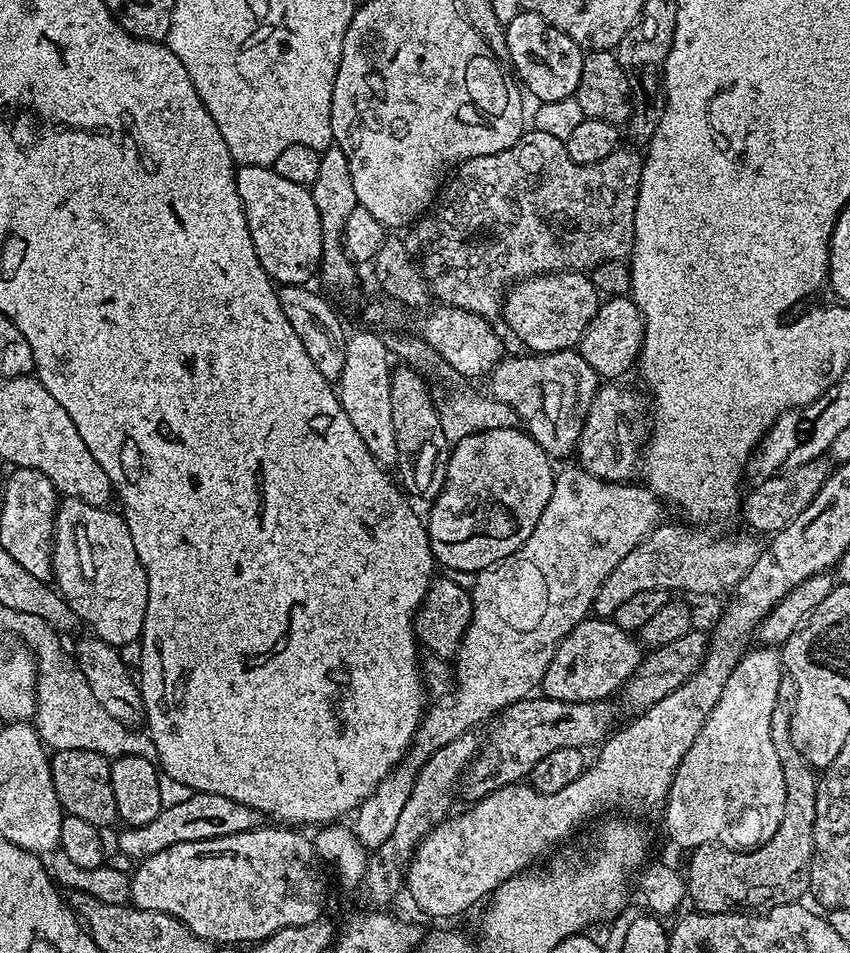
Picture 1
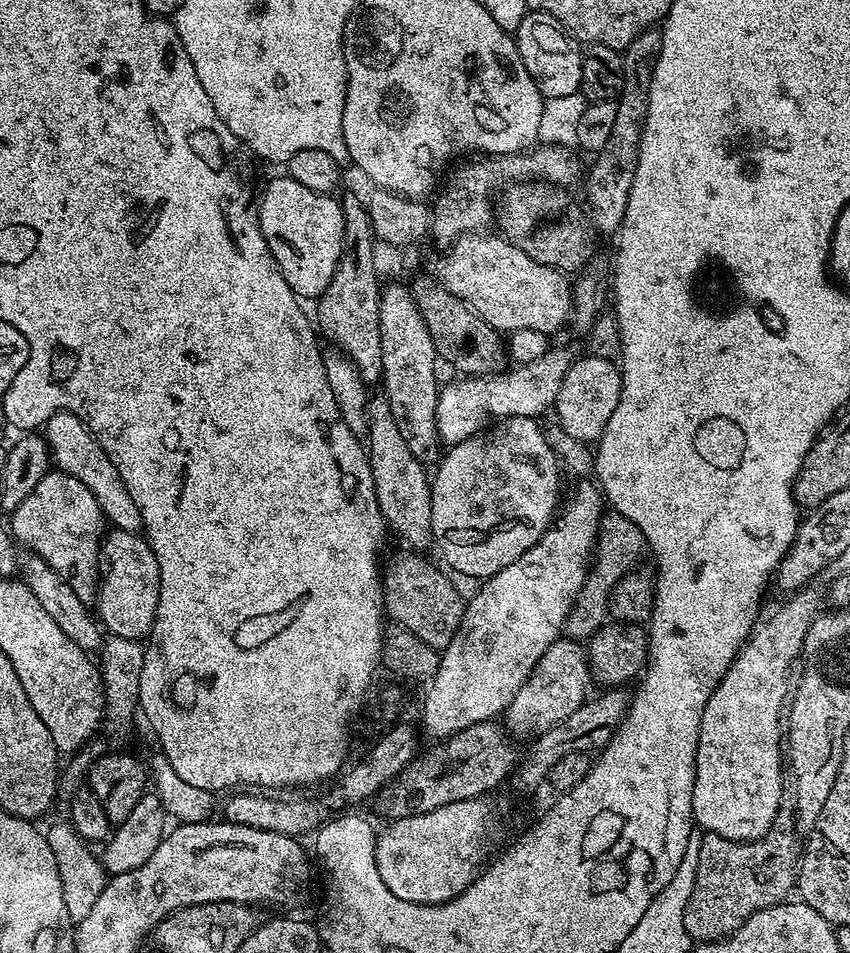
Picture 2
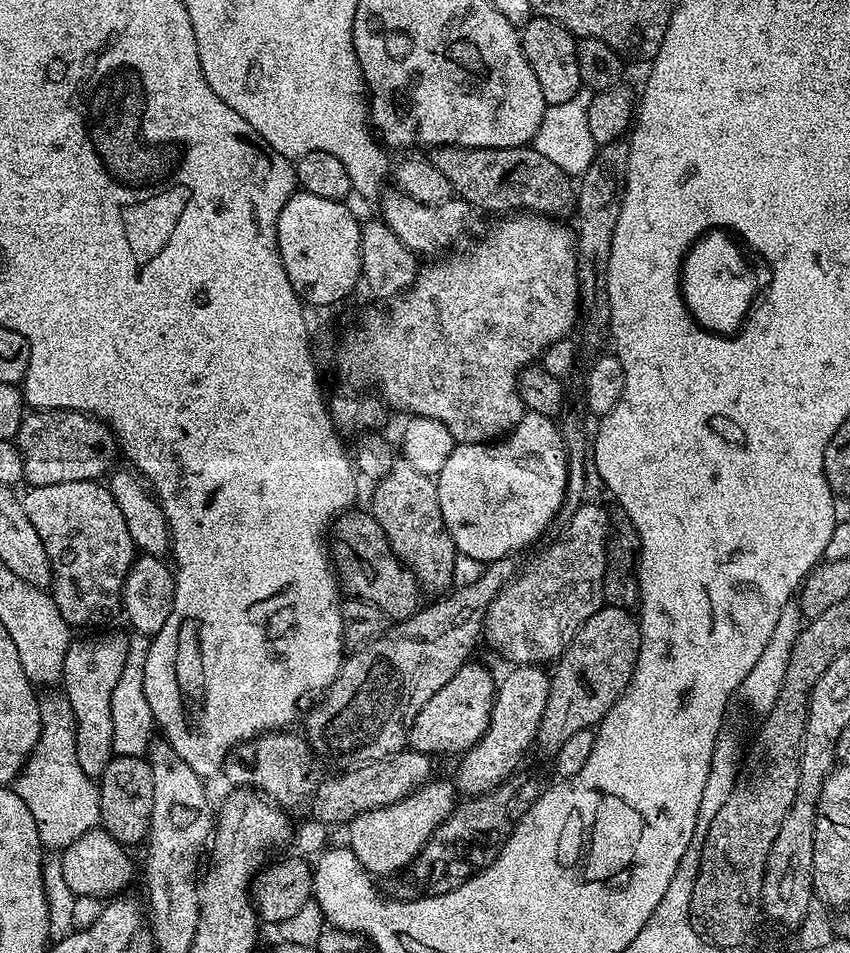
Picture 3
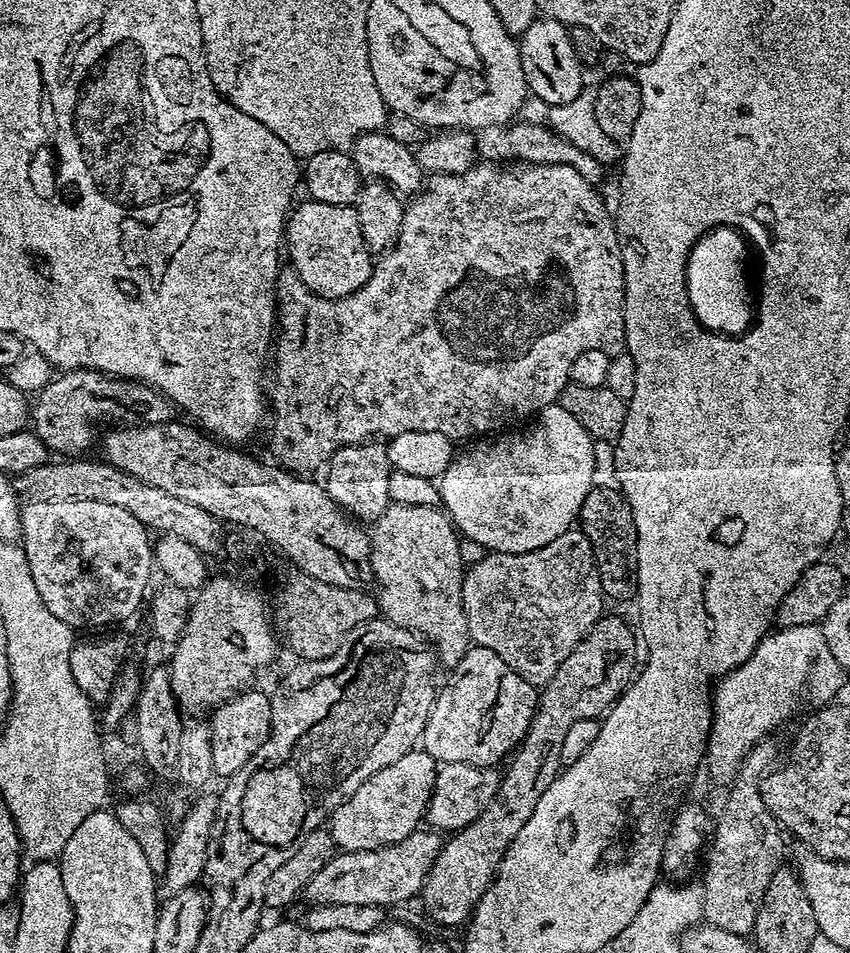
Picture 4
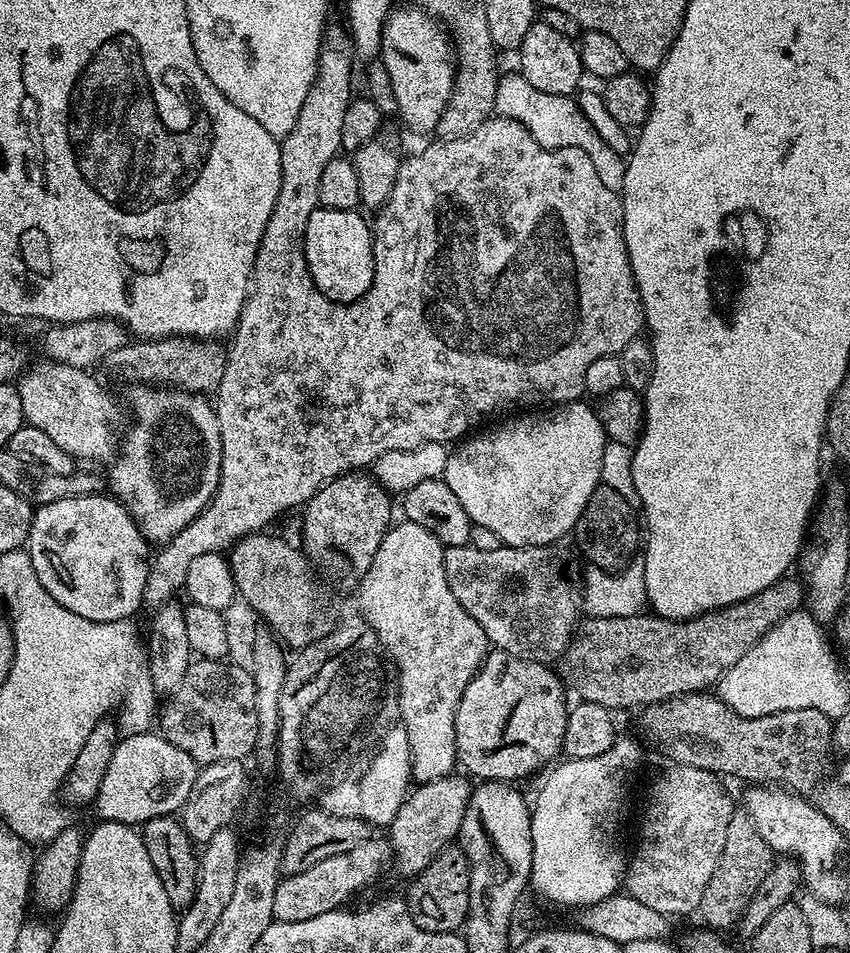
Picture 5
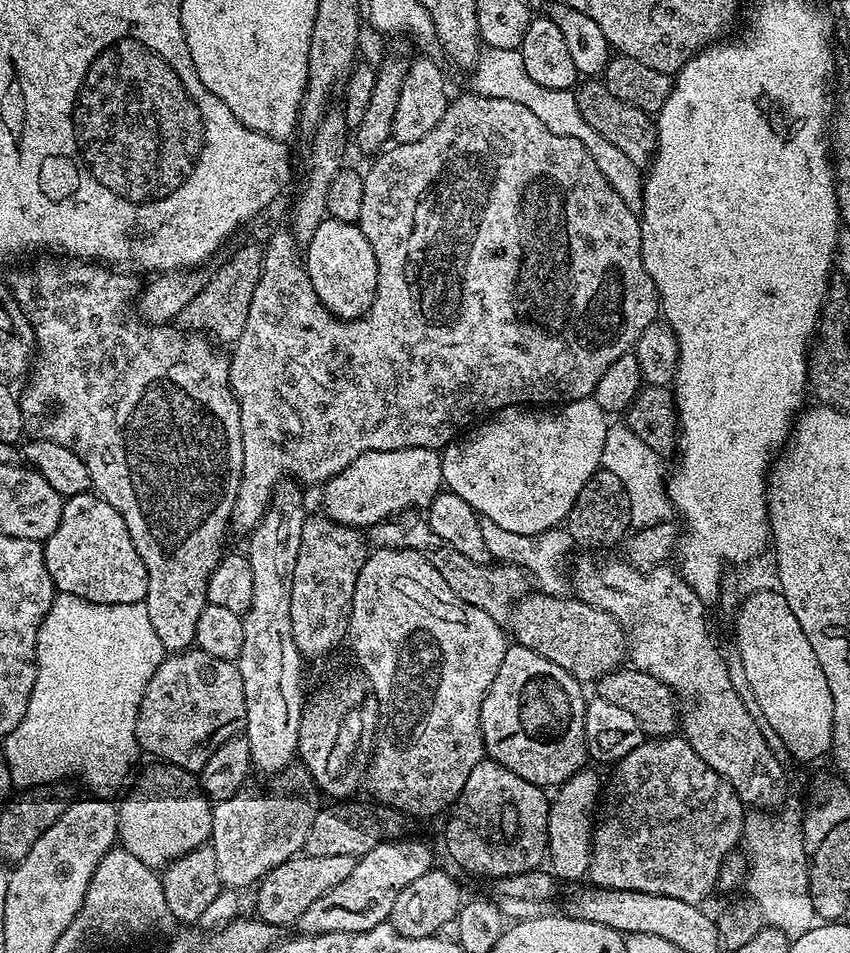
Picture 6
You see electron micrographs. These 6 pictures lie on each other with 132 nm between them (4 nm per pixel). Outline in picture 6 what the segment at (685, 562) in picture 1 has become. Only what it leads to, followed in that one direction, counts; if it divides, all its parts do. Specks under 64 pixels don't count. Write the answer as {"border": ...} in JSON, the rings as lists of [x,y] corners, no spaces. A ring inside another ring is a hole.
{"border":[[[395,519],[384,520],[381,524],[374,524],[367,529],[366,540],[373,549],[377,548],[409,548],[415,552],[420,552],[446,578],[446,586],[454,590],[462,602],[470,602],[470,606],[478,606],[478,610],[486,610],[490,618],[501,622],[507,621],[512,615],[513,606],[530,591],[530,577],[528,573],[523,572],[516,564],[501,564],[499,562],[489,562],[479,564],[470,562],[470,558],[465,558],[463,554],[458,554],[450,542],[438,538],[434,530],[426,522],[420,524],[408,524],[403,528],[402,525],[396,524]]]}

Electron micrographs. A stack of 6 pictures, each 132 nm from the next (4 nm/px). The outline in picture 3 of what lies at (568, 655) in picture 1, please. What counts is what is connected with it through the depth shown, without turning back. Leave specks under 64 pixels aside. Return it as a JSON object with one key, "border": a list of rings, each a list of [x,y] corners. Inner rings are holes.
{"border":[[[518,664],[509,669],[504,681],[499,681],[487,730],[475,746],[459,757],[454,783],[465,797],[493,792],[502,782],[517,775],[516,767],[523,762],[528,747],[536,744],[542,710],[546,710],[549,673],[539,664]]]}

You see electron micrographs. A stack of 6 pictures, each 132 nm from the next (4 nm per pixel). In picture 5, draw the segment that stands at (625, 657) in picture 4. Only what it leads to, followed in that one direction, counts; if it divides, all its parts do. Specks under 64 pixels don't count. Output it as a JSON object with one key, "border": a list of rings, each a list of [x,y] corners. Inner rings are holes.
{"border":[[[449,846],[411,881],[406,893],[408,909],[418,926],[427,932],[455,932],[463,929],[470,910],[470,866],[459,847]]]}

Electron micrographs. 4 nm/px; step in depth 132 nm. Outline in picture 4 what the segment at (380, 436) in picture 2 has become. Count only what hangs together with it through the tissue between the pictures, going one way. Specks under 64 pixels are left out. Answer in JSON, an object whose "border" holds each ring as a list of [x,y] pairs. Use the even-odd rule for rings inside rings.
{"border":[[[391,503],[382,514],[382,518],[378,518],[374,522],[370,535],[372,538],[372,573],[375,587],[380,587],[380,592],[378,591],[378,608],[383,619],[390,621],[392,624],[398,624],[403,628],[408,628],[411,632],[423,637],[425,641],[431,642],[438,653],[438,660],[441,665],[451,666],[458,663],[468,653],[470,637],[468,635],[468,619],[464,613],[464,603],[462,602],[462,582],[464,581],[466,565],[462,562],[462,554],[460,553],[461,537],[457,533],[456,525],[452,522],[452,517],[440,506],[412,506]]]}

